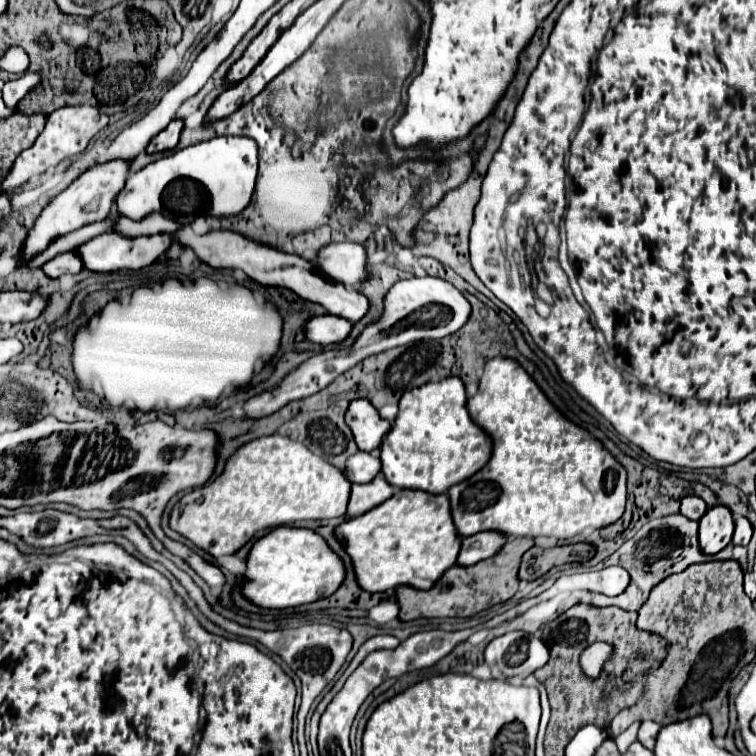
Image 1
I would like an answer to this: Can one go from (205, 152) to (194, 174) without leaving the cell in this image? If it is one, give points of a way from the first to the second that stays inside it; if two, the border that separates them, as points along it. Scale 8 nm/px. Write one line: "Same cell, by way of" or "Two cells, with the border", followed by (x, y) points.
Same cell, by way of (200, 163)

